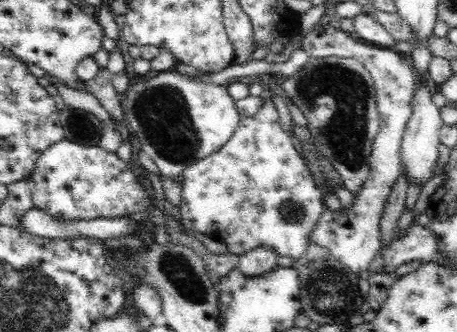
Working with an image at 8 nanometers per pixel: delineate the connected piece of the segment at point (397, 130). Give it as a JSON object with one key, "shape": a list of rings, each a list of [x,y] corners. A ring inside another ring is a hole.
{"shape":[[[318,25],[310,30],[301,47],[308,58],[331,57],[352,58],[359,61],[375,85],[375,104],[379,113],[379,131],[374,136],[368,162],[368,179],[360,185],[360,191],[353,195],[349,207],[338,210],[324,210],[319,220],[312,226],[307,237],[309,245],[326,248],[342,265],[354,275],[368,269],[379,247],[381,219],[389,202],[393,186],[401,175],[401,155],[399,149],[404,129],[412,115],[412,99],[418,87],[417,75],[409,59],[394,49],[380,48],[363,41],[355,41],[344,31],[332,26]]]}

